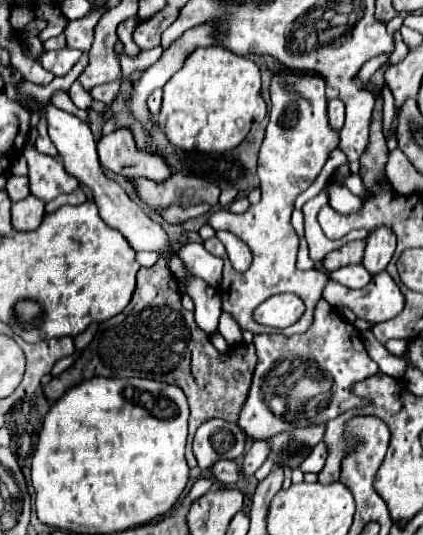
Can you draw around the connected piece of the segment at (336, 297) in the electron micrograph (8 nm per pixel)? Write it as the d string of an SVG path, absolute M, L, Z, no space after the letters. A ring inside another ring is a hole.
M387 272L373 276L373 280L359 290L349 290L329 280L323 290L323 298L331 306L349 308L357 318L369 320L373 324L395 318L405 306L405 296Z

